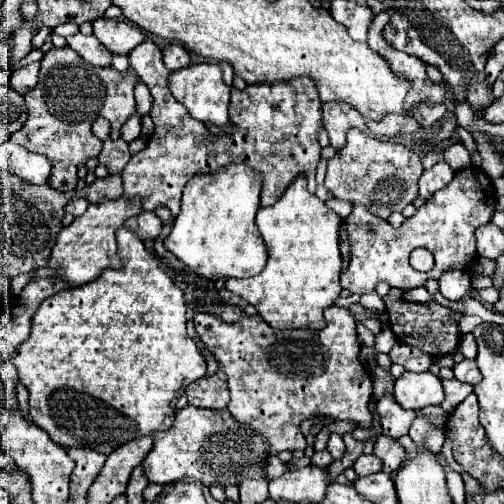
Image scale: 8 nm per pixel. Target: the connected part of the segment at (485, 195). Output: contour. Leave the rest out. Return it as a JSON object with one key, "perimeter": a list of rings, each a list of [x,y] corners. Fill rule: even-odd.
{"perimeter":[[[466,167],[456,171],[456,177],[452,179],[450,185],[446,185],[446,189],[440,189],[434,197],[430,197],[418,211],[414,217],[406,219],[402,223],[400,229],[394,229],[390,223],[386,221],[378,221],[378,217],[374,217],[372,213],[366,213],[366,209],[362,209],[362,205],[354,205],[352,213],[346,217],[348,223],[348,237],[350,237],[350,265],[346,271],[342,271],[340,275],[340,285],[342,289],[348,289],[350,293],[362,295],[368,291],[374,291],[374,287],[384,281],[390,287],[398,287],[404,291],[410,291],[414,287],[424,285],[428,279],[438,279],[446,269],[456,267],[456,269],[466,269],[468,265],[472,265],[476,253],[474,253],[474,231],[478,225],[486,225],[490,223],[494,209],[496,209],[496,191],[492,185],[492,179],[480,169],[480,167]],[[416,247],[424,247],[434,255],[434,267],[428,273],[420,273],[416,269],[412,269],[408,257]]]}

